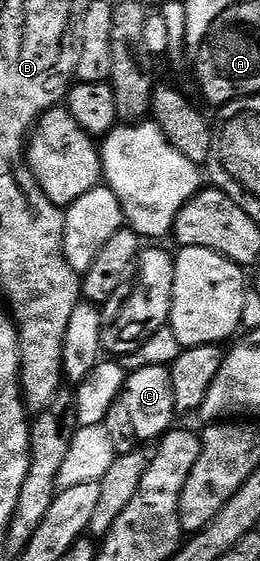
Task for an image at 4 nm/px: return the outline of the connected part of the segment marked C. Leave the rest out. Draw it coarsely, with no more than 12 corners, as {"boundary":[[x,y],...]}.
{"boundary":[[170,367],[126,377],[105,423],[116,453],[158,441],[177,413]]}

